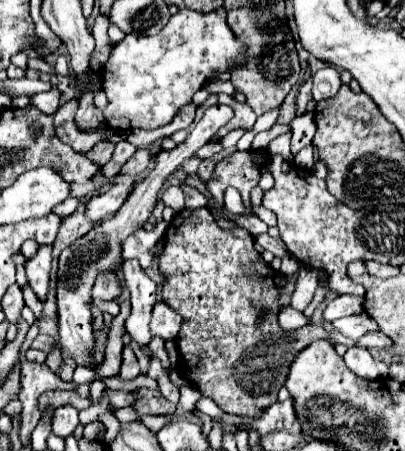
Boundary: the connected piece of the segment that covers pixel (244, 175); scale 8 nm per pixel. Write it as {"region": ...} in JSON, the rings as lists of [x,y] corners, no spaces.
{"region":[[[264,150],[254,152],[234,152],[220,160],[214,168],[212,178],[206,182],[206,190],[216,206],[224,204],[224,190],[226,186],[234,186],[246,208],[244,216],[252,216],[252,202],[250,192],[258,186],[262,170],[268,166],[268,154]]]}

